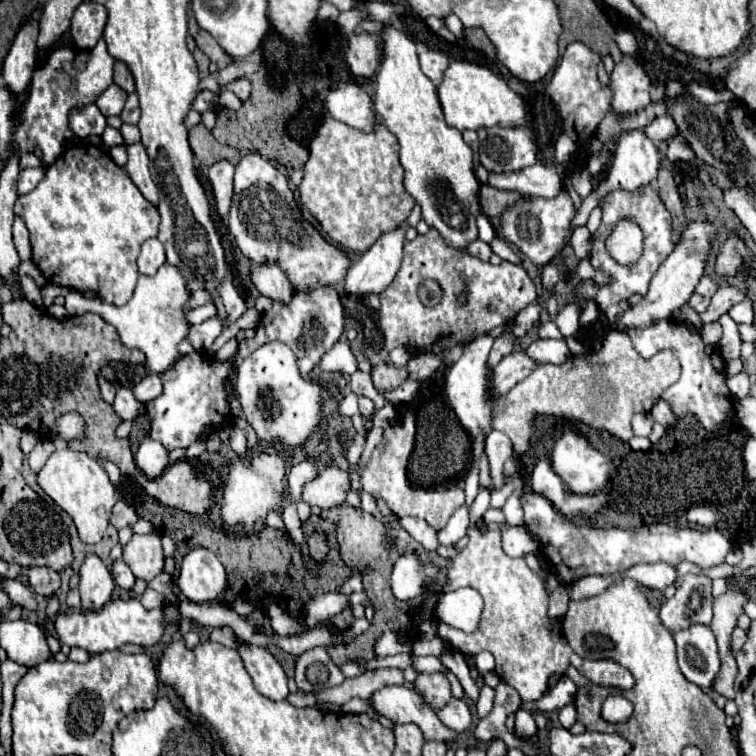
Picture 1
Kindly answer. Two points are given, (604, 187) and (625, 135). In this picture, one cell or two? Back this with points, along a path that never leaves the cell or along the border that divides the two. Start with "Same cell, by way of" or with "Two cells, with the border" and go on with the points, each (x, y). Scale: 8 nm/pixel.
Same cell, by way of (608, 187)

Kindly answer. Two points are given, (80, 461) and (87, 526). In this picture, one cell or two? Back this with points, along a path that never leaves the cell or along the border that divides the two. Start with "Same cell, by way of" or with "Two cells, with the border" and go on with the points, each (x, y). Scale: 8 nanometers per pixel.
Same cell, by way of (83, 494)

